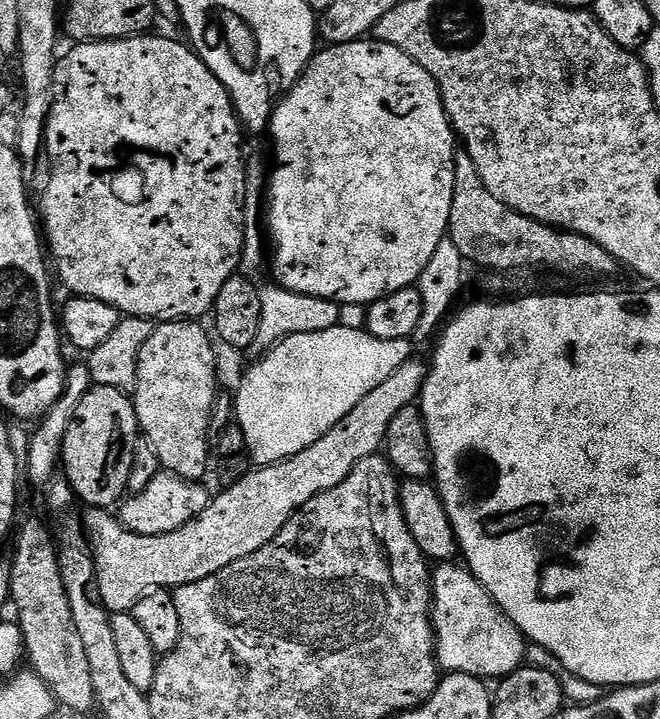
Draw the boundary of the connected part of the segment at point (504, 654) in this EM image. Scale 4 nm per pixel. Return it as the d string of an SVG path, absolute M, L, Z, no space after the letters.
M440 562L435 565L432 572L432 630L436 633L436 658L445 673L461 672L462 674L470 674L471 676L479 676L481 678L489 678L488 676L496 676L495 678L503 678L512 673L515 668L521 667L525 663L524 650L526 641L523 634L518 630L518 626L514 626L514 622L510 622L510 618L506 618L506 614L496 603L494 598L490 598L490 594L472 577L472 573L467 567L461 566L456 562Z

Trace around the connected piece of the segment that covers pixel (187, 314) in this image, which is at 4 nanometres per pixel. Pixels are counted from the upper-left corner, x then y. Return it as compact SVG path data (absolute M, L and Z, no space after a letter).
M141 34L139 36L129 36L123 40L102 40L99 42L80 42L68 53L59 57L58 63L55 65L52 73L52 105L48 111L48 121L44 127L44 152L46 160L48 156L48 185L44 188L44 193L40 196L40 208L38 204L38 220L42 225L42 236L46 241L47 251L56 259L56 272L60 275L60 280L69 288L72 296L89 296L95 300L106 302L110 306L114 306L124 316L140 316L143 320L153 322L171 322L174 320L196 320L204 318L213 311L215 299L218 298L218 292L225 285L226 280L237 275L238 269L241 267L241 252L243 250L243 200L246 194L246 151L244 152L244 136L240 117L236 115L236 110L232 106L232 100L228 96L228 91L222 86L222 82L218 82L216 75L208 69L200 60L199 56L192 51L187 43L179 44L178 42L170 42L166 38L162 38L158 34Z

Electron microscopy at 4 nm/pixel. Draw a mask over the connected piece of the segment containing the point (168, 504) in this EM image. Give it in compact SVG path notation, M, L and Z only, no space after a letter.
M161 470L156 473L156 477L152 479L150 486L129 495L119 505L119 508L121 508L120 512L118 511L118 519L125 528L139 536L170 534L182 526L186 526L186 522L198 519L208 509L210 492L207 492L203 488L204 486L203 483L195 480L184 480L173 472Z

